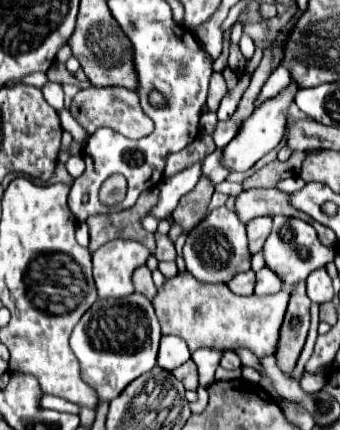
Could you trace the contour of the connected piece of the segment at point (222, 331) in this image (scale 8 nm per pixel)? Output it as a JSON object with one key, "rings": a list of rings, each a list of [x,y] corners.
{"rings":[[[190,273],[176,275],[168,279],[158,295],[154,297],[152,305],[160,319],[160,327],[164,335],[178,335],[186,341],[190,351],[200,347],[214,347],[214,349],[238,349],[246,347],[256,357],[274,355],[280,337],[280,325],[286,313],[290,289],[284,287],[276,295],[234,295],[228,285],[208,285],[200,283]]]}

